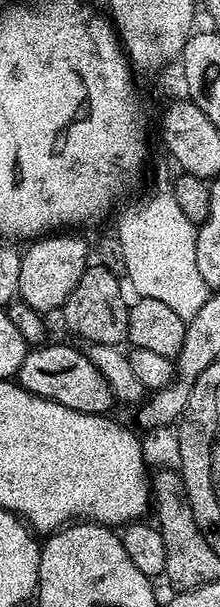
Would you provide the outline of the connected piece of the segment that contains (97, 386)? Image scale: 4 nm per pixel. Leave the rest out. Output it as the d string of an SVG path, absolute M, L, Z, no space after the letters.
M62 341L49 345L35 346L27 350L24 361L20 365L16 382L19 387L31 391L45 399L56 401L68 409L76 409L85 415L105 415L116 403L113 389L101 375L100 369L89 359L87 352L74 347L65 347Z

